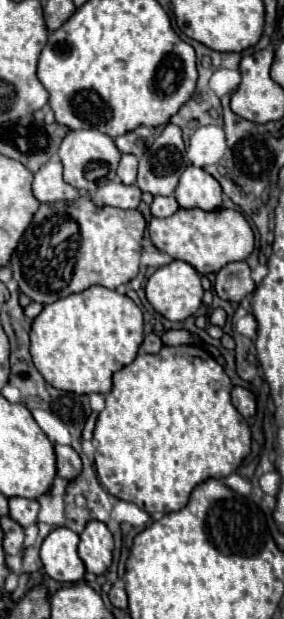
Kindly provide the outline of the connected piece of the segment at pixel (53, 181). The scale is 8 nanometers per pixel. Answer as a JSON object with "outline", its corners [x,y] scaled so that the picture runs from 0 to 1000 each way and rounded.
{"outline":[[[176,257],[134,279],[120,283],[113,296],[120,318],[148,328],[183,328],[183,325],[261,325],[275,318],[275,305],[254,299],[232,299],[218,289],[218,263],[204,257]]]}

